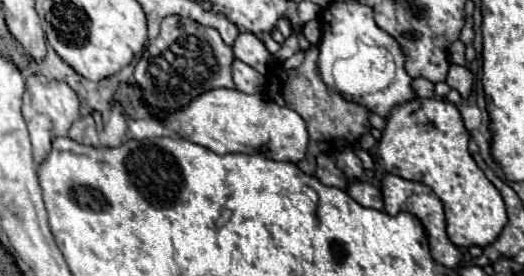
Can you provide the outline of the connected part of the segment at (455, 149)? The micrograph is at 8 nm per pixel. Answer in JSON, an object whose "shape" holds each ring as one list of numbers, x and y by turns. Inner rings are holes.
{"shape":[[417,97,413,101,407,101,403,105,395,107,391,111,391,115,387,117,387,125,385,125,383,137,379,141,377,163,385,165,387,173,393,173,393,175,399,175,399,177,411,179,411,181,421,181,437,193,437,197,445,205,447,235,457,247,471,247,471,245,487,247,497,239,497,235,505,227,507,215,505,215,505,203,501,199,501,193,495,189,495,185,485,177,485,173,477,167,477,163,471,157,469,139,471,139,471,135,465,129,461,113,453,103]]}

